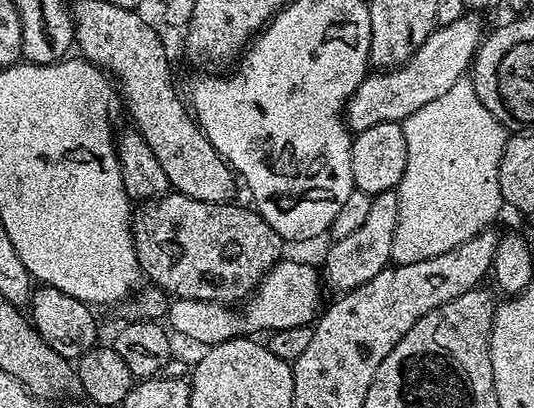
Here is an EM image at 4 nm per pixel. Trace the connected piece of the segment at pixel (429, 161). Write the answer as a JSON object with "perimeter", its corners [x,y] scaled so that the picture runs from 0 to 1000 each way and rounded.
{"perimeter":[[[878,189],[863,191],[831,235],[794,255],[753,301],[757,343],[764,353],[764,402],[757,431],[742,458],[749,520],[742,539],[742,578],[734,578],[734,635],[747,642],[785,642],[796,632],[824,627],[861,598],[865,588],[865,368],[936,368],[944,373],[951,336],[949,311],[891,235],[888,203]]]}

